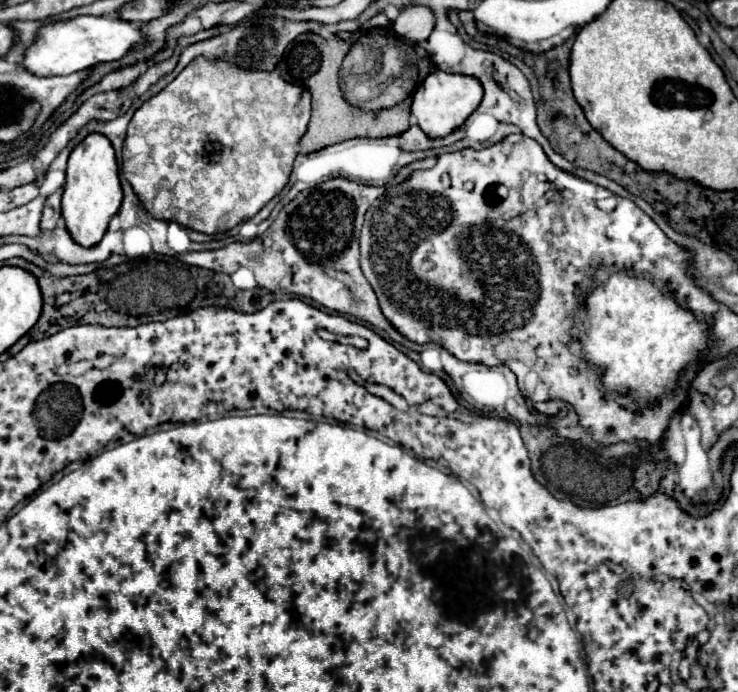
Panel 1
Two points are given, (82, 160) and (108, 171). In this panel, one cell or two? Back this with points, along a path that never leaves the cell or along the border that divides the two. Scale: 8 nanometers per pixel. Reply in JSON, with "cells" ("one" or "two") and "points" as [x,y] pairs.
{"cells":"one","points":[[95,170]]}

